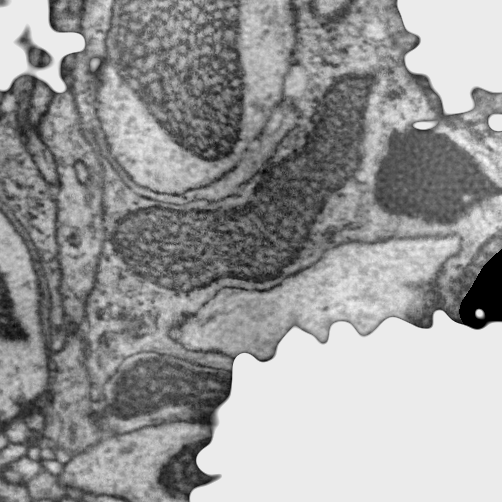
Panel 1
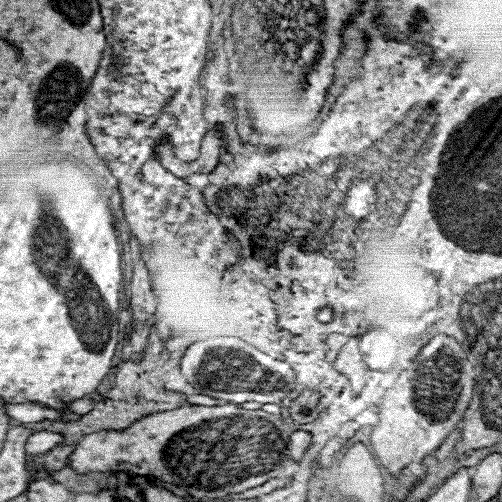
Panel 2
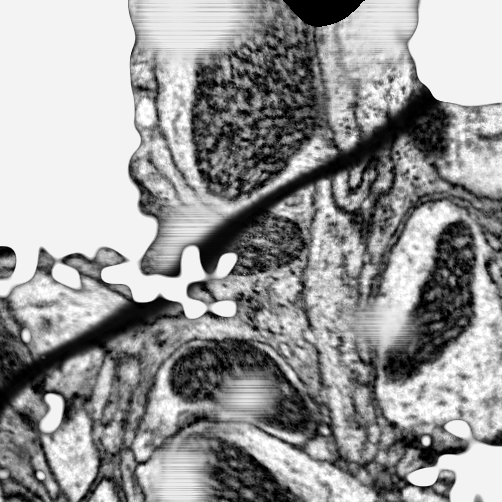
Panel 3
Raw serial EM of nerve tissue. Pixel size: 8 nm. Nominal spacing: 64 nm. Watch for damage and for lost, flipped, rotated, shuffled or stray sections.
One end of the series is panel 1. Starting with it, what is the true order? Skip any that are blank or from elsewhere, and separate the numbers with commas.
1, 3, 2

